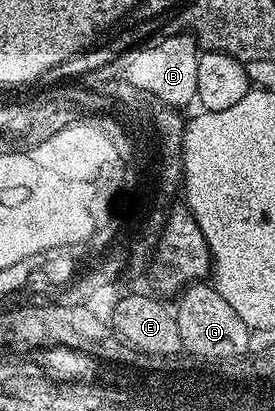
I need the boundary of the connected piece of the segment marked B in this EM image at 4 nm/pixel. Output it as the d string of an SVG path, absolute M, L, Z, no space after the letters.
M190 32L171 34L160 42L148 41L134 50L123 50L115 62L114 73L142 91L151 92L159 104L166 107L182 108L196 101L197 64L201 53L197 39Z

